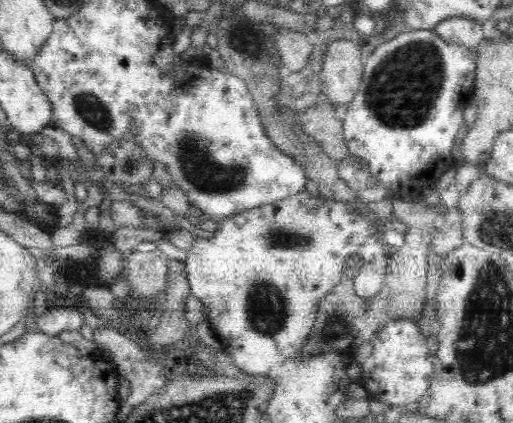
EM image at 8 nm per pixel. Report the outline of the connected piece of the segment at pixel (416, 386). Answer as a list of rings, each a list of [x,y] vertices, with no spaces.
[[[409,319],[388,321],[382,330],[376,333],[372,339],[372,345],[372,353],[362,365],[361,376],[358,379],[358,382],[367,390],[369,397],[392,406],[407,406],[419,401],[431,385],[435,356],[429,352],[427,337],[421,334],[417,322]]]

